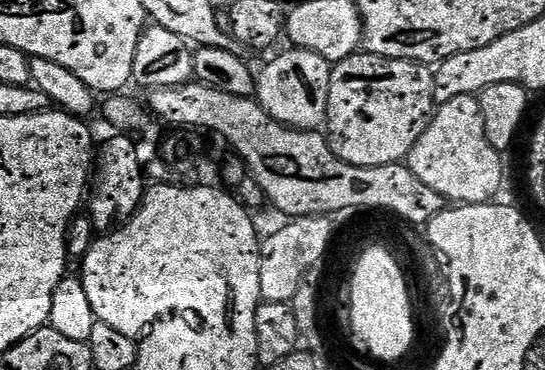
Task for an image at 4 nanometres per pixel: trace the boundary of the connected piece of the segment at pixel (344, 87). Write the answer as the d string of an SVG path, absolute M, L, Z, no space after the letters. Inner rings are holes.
M354 54L340 61L329 74L329 110L327 113L327 139L329 147L343 162L354 164L360 168L374 168L384 164L395 164L404 161L417 144L417 140L425 133L425 126L435 112L435 72L432 67L419 64L415 60L388 60L385 56Z

